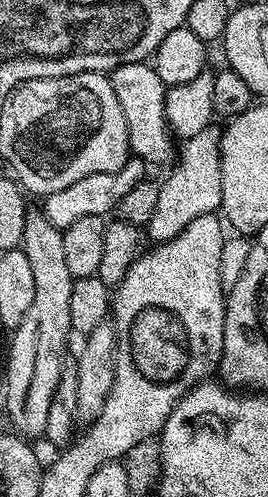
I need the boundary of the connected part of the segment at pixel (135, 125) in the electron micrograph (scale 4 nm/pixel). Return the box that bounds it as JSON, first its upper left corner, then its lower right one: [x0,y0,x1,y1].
[109,61,177,167]

